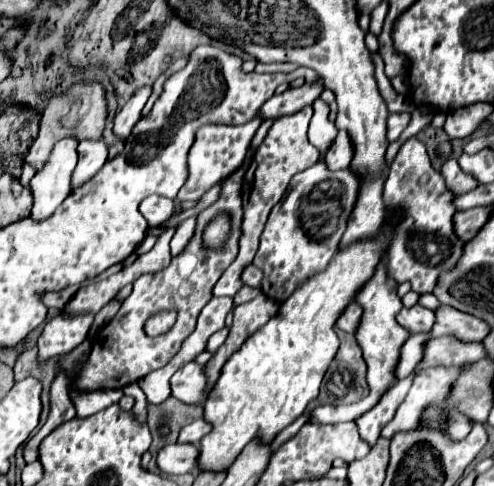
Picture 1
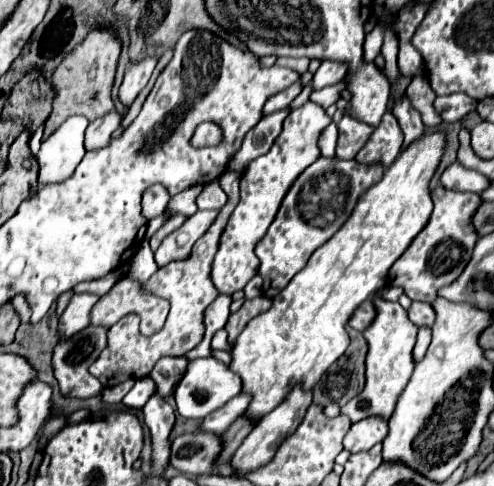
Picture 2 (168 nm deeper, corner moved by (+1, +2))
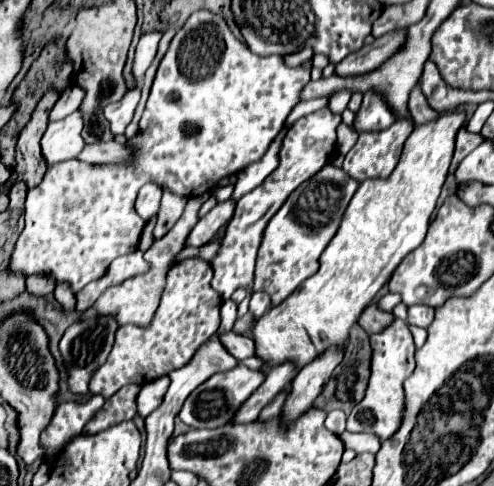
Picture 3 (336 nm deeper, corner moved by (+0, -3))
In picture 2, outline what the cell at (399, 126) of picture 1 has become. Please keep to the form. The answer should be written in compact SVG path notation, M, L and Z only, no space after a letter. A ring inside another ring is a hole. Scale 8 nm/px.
M386 111L382 117L382 123L376 127L376 131L368 139L368 143L358 151L358 155L354 159L362 165L380 163L384 167L390 167L394 163L394 159L398 157L400 149L402 149L400 125L398 125L396 117L390 111Z

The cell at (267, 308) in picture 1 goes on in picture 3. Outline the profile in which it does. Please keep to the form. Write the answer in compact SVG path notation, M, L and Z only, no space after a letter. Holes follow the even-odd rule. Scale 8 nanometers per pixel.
M247 312L245 316L237 318L237 322L235 322L235 326L233 326L233 332L235 332L235 334L245 334L253 324L255 324L255 316Z

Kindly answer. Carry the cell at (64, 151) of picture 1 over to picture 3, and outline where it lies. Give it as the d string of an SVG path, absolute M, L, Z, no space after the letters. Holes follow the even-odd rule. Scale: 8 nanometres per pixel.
M73 112L71 116L59 122L51 122L41 138L41 152L45 162L53 166L77 158L85 148L81 130L83 130L83 120L79 112Z

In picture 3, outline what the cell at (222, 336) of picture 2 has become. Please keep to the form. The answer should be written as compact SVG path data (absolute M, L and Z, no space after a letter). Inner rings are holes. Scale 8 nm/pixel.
M227 332L227 334L221 334L221 344L237 360L245 360L255 354L255 342L249 336L239 336L239 334Z

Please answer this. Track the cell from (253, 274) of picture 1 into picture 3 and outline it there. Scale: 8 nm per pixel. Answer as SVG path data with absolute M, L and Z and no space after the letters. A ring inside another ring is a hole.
M251 292L251 302L249 302L249 312L255 314L255 318L263 316L271 308L269 294L265 292Z

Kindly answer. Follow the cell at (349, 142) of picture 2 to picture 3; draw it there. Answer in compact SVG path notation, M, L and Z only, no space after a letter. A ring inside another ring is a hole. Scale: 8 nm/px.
M365 94L363 104L361 104L359 112L355 114L351 128L357 134L381 132L393 122L395 122L395 118L393 118L393 114L389 114L389 106L385 106L385 102L381 102L381 98L377 98L377 94Z

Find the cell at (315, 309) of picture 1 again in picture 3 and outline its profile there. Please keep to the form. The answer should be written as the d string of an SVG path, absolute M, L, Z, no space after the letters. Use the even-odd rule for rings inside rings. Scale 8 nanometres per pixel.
M459 110L443 112L439 120L427 122L423 126L415 126L411 136L405 142L403 154L399 158L399 164L391 172L389 178L383 180L365 180L361 182L359 190L351 198L347 212L343 216L343 222L321 254L319 270L311 278L307 278L289 298L285 298L279 306L273 306L263 314L257 324L253 326L253 340L255 340L255 356L263 362L261 372L267 372L279 364L293 362L297 370L311 364L317 356L321 356L327 348L337 346L339 350L345 348L349 330L357 322L357 318L363 314L363 310L373 302L375 294L389 282L395 268L401 264L401 260L415 250L427 234L427 226L431 220L431 214L435 210L435 202L439 198L441 186L445 182L451 156L455 150L455 134L465 124L465 114Z

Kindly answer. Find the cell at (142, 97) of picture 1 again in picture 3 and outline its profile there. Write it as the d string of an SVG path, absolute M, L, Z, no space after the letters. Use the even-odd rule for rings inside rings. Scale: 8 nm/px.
M149 32L149 34L143 34L139 44L137 44L137 50L135 50L135 60L133 60L133 76L135 80L143 80L147 68L151 66L155 54L157 54L157 44L161 40L161 32Z

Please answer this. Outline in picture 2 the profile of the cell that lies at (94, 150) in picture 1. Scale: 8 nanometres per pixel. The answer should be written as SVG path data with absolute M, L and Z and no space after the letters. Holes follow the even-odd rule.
M112 109L104 117L90 123L86 129L86 149L92 151L92 149L106 147L110 141L110 135L120 127L120 121L122 121L122 115L116 109Z

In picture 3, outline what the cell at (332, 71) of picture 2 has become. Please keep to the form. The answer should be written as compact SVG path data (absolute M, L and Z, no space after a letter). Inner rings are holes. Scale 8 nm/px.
M405 30L385 34L385 36L377 38L373 44L363 46L357 54L349 54L349 58L341 60L335 66L335 74L337 76L365 74L365 72L373 70L373 66L379 66L385 58L389 58L389 54L393 54L393 50L397 50L397 46L401 46L401 42L405 42Z

